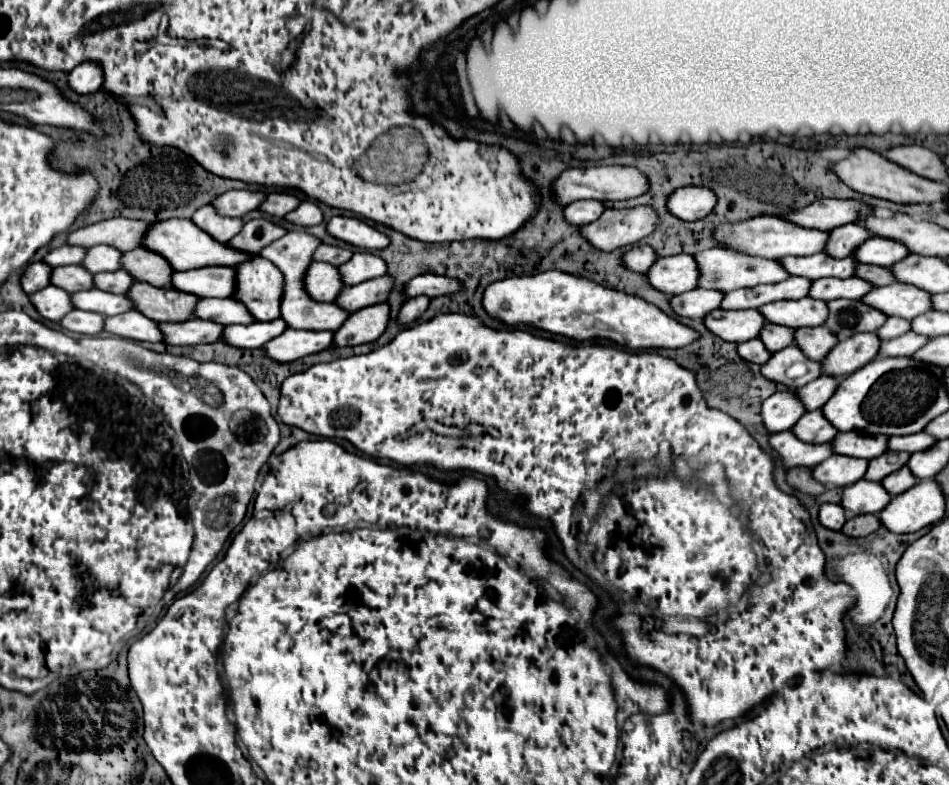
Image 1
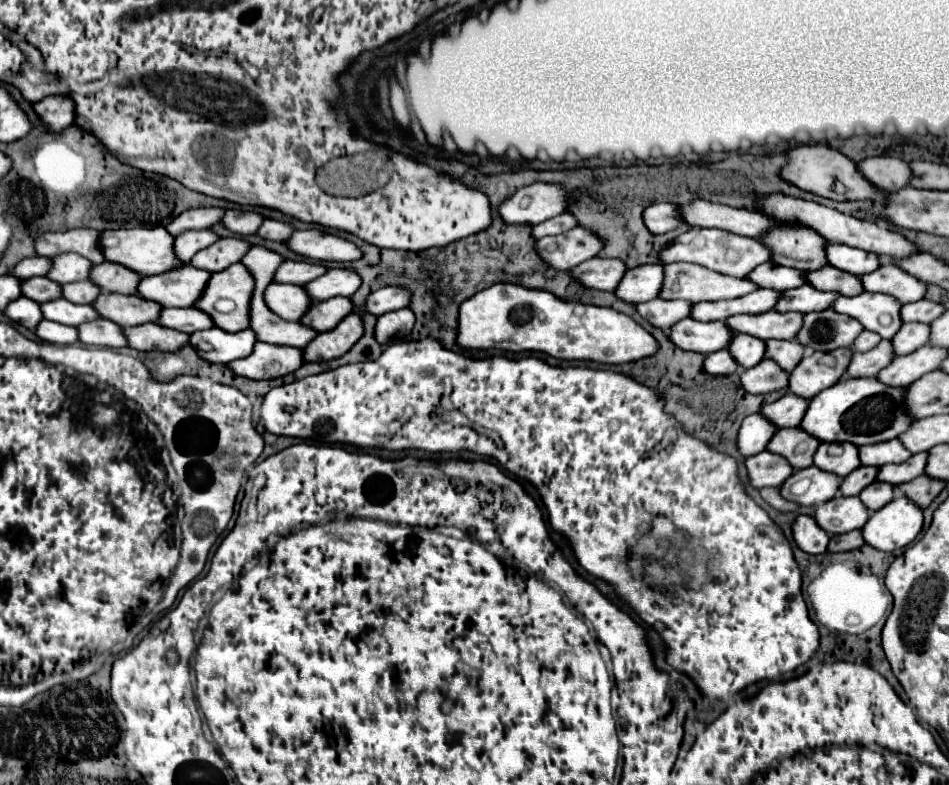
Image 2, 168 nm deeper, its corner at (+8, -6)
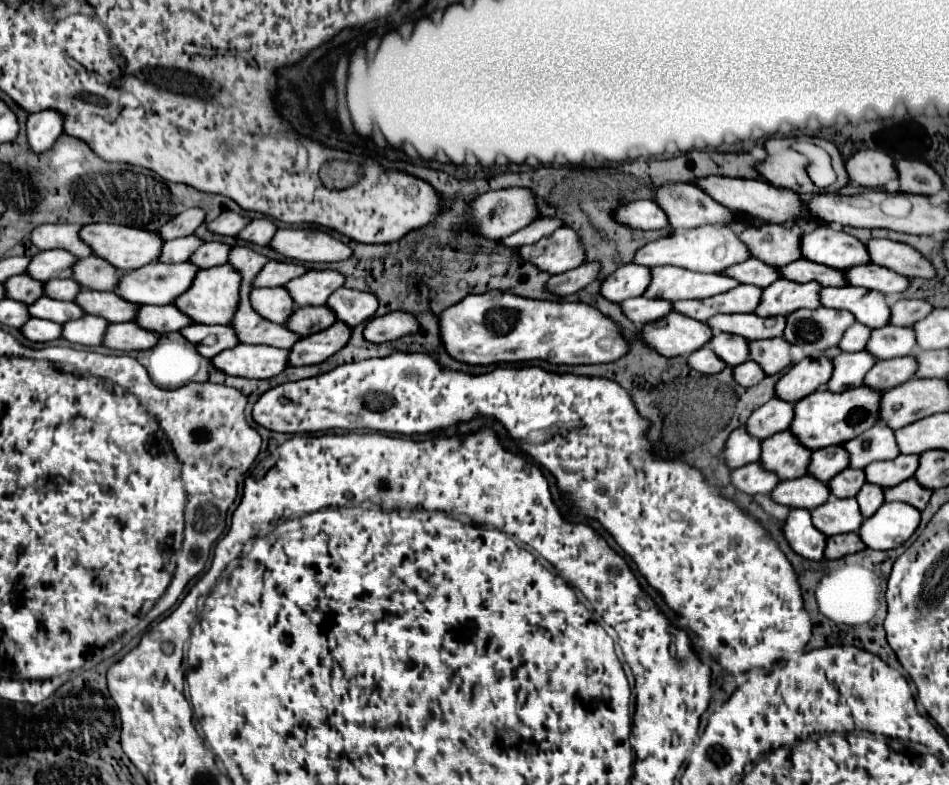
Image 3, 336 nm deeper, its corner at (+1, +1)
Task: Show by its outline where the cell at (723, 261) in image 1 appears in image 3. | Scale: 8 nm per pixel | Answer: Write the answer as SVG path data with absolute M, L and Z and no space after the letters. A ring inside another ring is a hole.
M657 266L651 270L651 284L643 292L643 296L663 298L671 302L699 300L699 298L711 298L715 294L723 294L723 290L727 292L735 286L739 286L739 282L721 274L701 274L675 266Z

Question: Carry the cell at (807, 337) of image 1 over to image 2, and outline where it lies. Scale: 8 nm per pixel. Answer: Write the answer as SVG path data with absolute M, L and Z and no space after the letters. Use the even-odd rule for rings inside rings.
M766 341L766 357L792 371L804 357L804 345L796 345L796 341Z

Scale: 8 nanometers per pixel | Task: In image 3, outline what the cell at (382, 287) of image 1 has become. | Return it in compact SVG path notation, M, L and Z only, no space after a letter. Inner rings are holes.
M307 306L307 308L297 308L285 326L287 330L305 338L329 328L331 324L335 324L335 314L327 306Z

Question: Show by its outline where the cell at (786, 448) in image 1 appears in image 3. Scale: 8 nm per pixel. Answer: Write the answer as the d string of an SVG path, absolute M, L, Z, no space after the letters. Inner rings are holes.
M759 462L747 464L747 466L731 472L731 484L749 496L769 494L777 482L779 482L779 478L773 472L763 470L759 466Z

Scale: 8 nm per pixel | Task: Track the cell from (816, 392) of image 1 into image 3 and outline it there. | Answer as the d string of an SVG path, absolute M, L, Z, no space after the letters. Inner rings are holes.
M771 398L767 404L757 408L749 416L745 428L751 436L765 440L777 432L787 430L791 424L791 418L793 418L793 406L779 398Z

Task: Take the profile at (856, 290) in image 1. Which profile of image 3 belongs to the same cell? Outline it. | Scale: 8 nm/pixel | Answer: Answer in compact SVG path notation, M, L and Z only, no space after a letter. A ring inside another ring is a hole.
M779 278L771 286L763 288L763 298L753 314L757 316L787 316L799 308L817 308L819 306L819 290L817 282L789 282Z

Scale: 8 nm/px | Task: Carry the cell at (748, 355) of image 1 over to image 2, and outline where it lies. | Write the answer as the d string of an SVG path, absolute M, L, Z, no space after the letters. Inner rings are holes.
M720 349L716 353L710 353L704 361L704 367L706 367L706 373L710 373L710 375L732 375L740 369L740 365L728 353L728 349Z

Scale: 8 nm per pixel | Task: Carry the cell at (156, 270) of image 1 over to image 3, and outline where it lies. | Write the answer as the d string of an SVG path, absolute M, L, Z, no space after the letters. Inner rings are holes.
M87 256L79 260L71 270L73 270L73 280L87 290L91 288L91 290L109 292L115 290L115 284L119 280L117 270L97 256Z

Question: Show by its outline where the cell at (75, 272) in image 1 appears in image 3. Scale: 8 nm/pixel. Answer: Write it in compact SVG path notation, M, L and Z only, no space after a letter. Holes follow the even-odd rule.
M17 274L15 278L7 278L3 282L3 288L5 288L5 298L19 300L25 304L33 304L43 296L43 282L37 282L27 274Z

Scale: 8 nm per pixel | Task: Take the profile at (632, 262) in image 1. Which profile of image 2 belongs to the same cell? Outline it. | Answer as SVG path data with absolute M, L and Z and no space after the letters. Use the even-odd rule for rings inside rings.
M594 257L572 269L574 277L582 285L586 285L590 289L600 289L600 291L614 291L626 271L628 271L628 267L622 261L602 259L602 257Z

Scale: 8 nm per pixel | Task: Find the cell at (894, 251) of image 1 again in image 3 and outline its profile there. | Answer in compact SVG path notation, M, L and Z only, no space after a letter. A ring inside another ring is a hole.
M817 226L801 238L801 256L815 264L845 270L851 266L867 264L867 248L853 236L833 230L831 226Z

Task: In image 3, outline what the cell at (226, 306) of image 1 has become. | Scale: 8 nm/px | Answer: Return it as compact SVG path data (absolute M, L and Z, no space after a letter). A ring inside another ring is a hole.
M167 304L167 306L139 306L135 322L139 322L139 326L143 326L145 330L155 330L155 334L167 334L177 332L183 326L189 326L191 318L185 316L181 310L177 310L173 304Z

